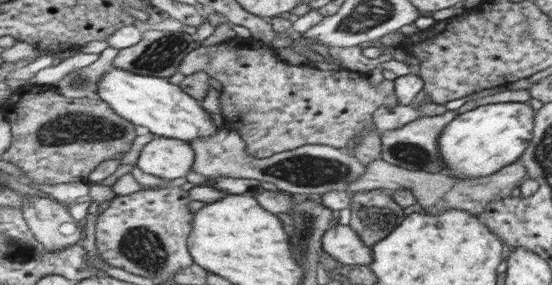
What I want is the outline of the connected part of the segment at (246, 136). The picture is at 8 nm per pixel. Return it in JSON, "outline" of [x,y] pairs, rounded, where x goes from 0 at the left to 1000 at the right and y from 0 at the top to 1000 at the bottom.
{"outline":[[[424,126],[397,154],[370,161],[362,175],[351,168],[342,196],[333,196],[322,232],[330,253],[355,249],[368,239],[384,277],[400,295],[395,351],[399,396],[408,418],[406,456],[428,460],[444,498],[447,544],[478,558],[509,530],[538,523],[547,509],[591,509],[620,523],[623,509],[663,439],[674,439],[670,404],[692,372],[721,365],[714,333],[714,291],[694,277],[678,305],[667,298],[659,260],[627,246],[565,242],[558,228],[518,228],[500,207],[496,179],[482,165],[460,165],[457,151],[442,151],[442,133]]]}

